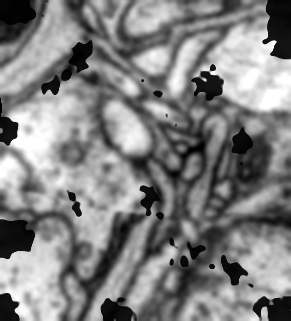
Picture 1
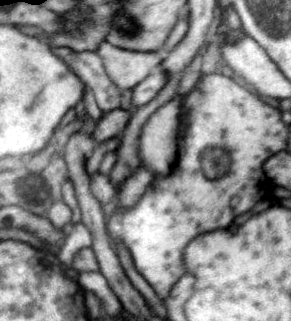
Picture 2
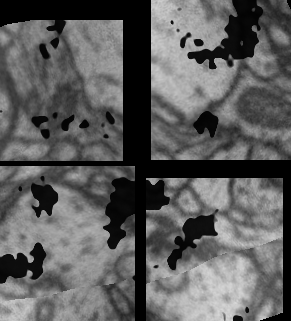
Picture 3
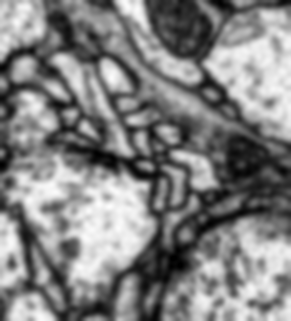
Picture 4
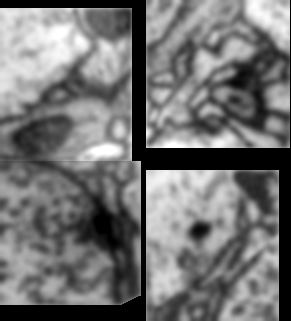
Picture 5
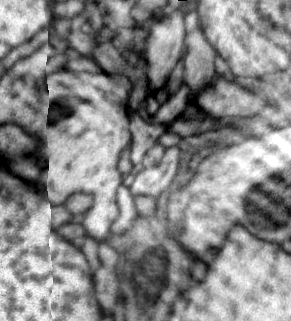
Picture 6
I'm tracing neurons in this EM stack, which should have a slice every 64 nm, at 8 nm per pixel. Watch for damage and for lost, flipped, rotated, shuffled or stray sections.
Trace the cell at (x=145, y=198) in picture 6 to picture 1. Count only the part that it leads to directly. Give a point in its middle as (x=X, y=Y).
(x=160, y=111)

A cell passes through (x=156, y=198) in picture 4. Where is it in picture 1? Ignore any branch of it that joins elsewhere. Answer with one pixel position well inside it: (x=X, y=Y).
(x=192, y=164)

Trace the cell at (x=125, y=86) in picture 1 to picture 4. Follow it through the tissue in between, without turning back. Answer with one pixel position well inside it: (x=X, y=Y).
(x=125, y=104)

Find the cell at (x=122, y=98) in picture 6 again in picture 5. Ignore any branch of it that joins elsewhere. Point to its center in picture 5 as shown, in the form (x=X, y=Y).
(x=177, y=216)

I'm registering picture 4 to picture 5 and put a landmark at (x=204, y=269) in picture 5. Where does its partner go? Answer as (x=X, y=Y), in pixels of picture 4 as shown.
(x=49, y=261)

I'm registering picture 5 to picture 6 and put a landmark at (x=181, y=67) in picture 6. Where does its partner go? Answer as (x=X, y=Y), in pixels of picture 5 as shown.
(x=248, y=81)

